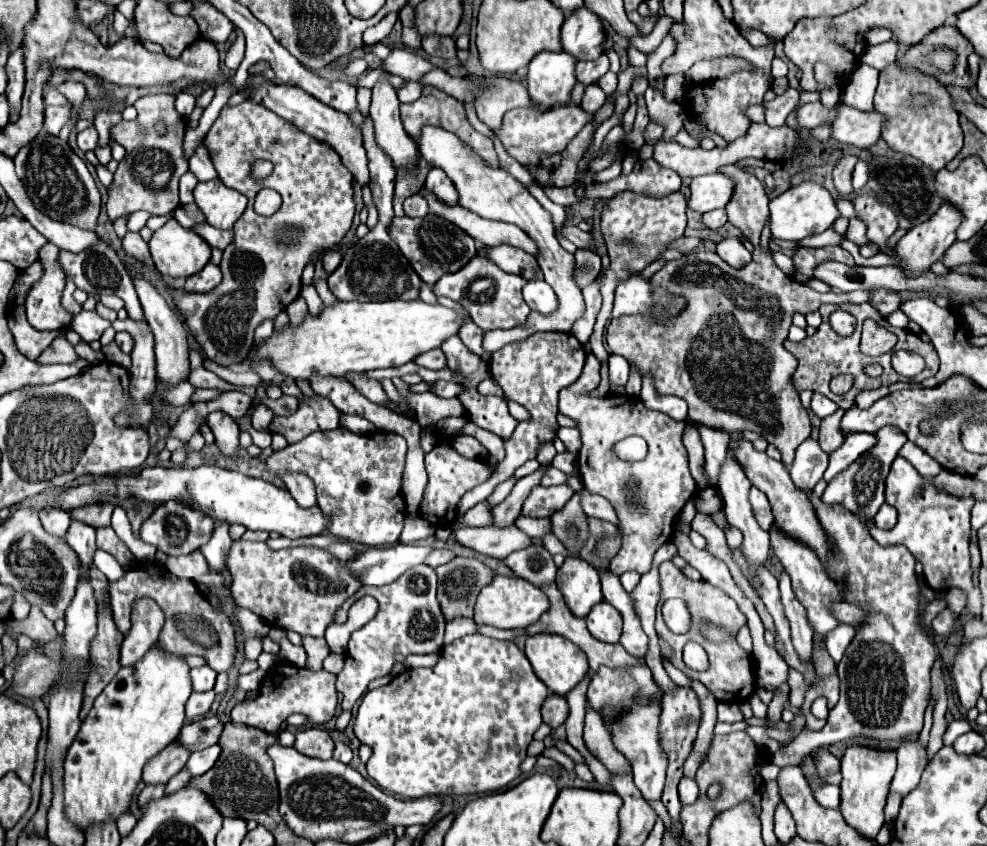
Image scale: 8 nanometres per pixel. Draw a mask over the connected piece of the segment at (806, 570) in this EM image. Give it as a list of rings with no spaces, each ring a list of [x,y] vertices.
[[[775,524],[771,526],[769,536],[771,536],[771,550],[773,550],[775,558],[783,564],[785,572],[789,572],[789,578],[793,582],[793,592],[795,592],[797,600],[805,606],[807,618],[813,624],[815,632],[829,634],[839,622],[831,616],[827,606],[833,602],[839,602],[839,588],[835,588],[835,584],[829,582],[829,576],[827,576],[819,556],[807,544],[801,544],[799,540],[789,540],[789,536],[785,536],[785,532],[781,528],[777,528]]]

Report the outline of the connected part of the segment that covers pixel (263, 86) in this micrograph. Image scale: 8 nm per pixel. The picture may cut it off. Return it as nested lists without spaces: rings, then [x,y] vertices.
[[[257,76],[257,78],[251,78],[247,82],[247,86],[251,88],[249,96],[255,98],[257,102],[265,104],[269,110],[273,110],[275,114],[279,114],[281,118],[293,122],[297,128],[301,128],[303,132],[315,136],[317,140],[321,142],[327,142],[339,156],[341,156],[341,162],[345,164],[345,168],[355,176],[355,180],[365,186],[369,184],[369,168],[367,168],[367,154],[365,154],[365,148],[363,148],[363,138],[361,138],[361,132],[359,128],[341,112],[317,102],[313,96],[309,96],[305,90],[301,88],[289,88],[289,86],[275,86],[275,84],[269,84],[265,78]]]

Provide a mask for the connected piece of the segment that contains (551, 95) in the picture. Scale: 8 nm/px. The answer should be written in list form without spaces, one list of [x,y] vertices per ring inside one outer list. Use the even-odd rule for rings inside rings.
[[[567,52],[537,54],[527,72],[527,92],[533,108],[551,110],[555,104],[569,104],[575,86],[575,60]]]

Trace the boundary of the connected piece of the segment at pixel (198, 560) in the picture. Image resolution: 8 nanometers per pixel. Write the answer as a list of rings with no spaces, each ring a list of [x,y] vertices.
[[[191,552],[187,556],[177,556],[177,558],[169,558],[167,560],[167,570],[175,576],[181,576],[181,578],[197,578],[197,576],[205,576],[209,574],[209,564],[205,560],[205,556],[201,556],[201,552]]]

